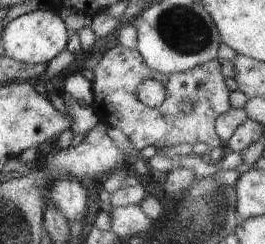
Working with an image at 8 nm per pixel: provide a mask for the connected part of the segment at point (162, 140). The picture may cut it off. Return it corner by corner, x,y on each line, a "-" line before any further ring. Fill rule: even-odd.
114,40
100,63
92,70
93,104
90,106
101,124
121,129
137,150
148,145
162,148
175,147
181,143
193,146
206,143
211,149
223,143
215,131
214,123
219,115
232,107
230,90
225,85
226,79
221,74
218,58
206,61
192,70
164,74
151,69
136,48
124,46
-
146,79
156,79
165,86
166,98
159,107
147,107
137,97
137,86
-
183,102
192,105
189,112
182,111

